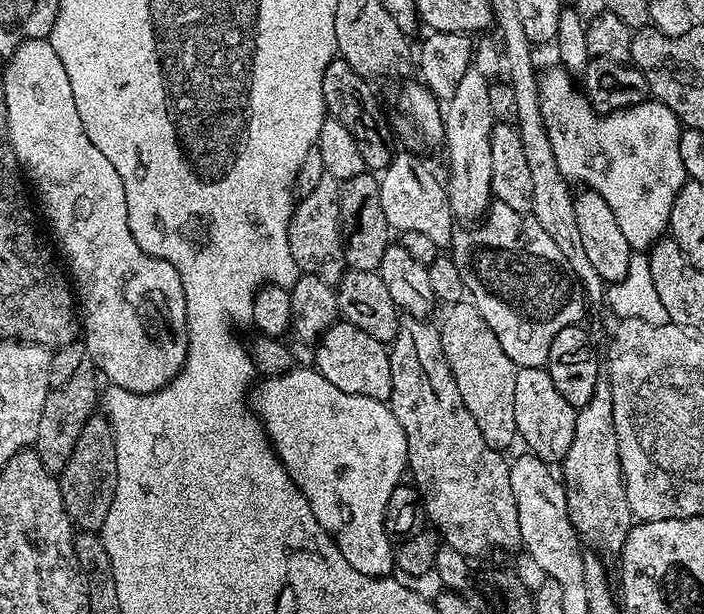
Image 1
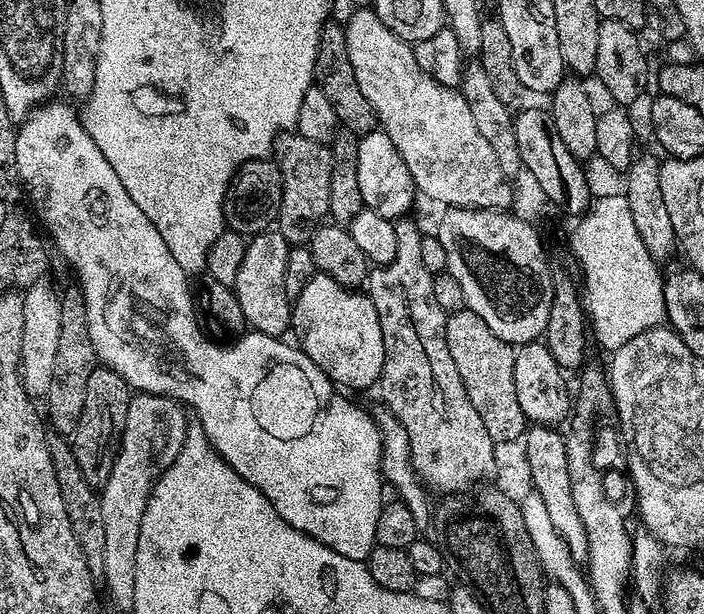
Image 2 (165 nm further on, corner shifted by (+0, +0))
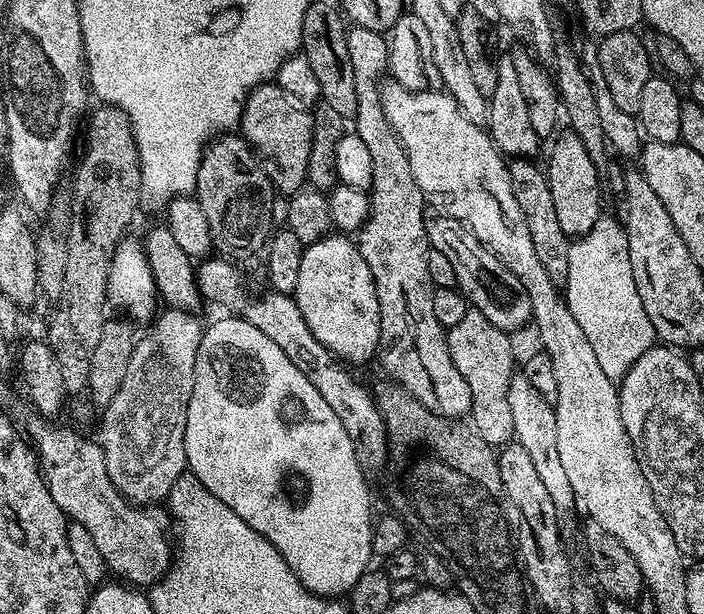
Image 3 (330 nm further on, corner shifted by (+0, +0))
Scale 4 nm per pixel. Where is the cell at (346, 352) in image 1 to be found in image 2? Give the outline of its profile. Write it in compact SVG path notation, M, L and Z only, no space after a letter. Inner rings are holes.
M317 274L306 282L302 294L294 298L291 327L296 332L300 351L306 353L328 376L333 384L344 388L368 388L379 381L384 365L384 343L382 342L382 326L378 322L378 310L374 310L374 302L363 291L344 288L334 278Z

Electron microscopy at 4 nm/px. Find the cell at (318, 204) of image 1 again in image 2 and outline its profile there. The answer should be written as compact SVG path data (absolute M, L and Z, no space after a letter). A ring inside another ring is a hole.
M287 132L277 137L274 150L278 155L282 178L282 202L279 203L276 228L289 245L302 246L311 239L312 233L323 220L329 217L332 149L328 144L314 142L300 133Z

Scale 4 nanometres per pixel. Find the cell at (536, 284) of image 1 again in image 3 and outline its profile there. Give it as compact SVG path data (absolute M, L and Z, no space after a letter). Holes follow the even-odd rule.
M440 214L437 220L429 219L424 225L428 242L437 248L454 265L456 283L461 292L468 298L469 305L477 308L494 326L503 332L515 333L515 328L526 325L532 319L530 298L526 298L526 290L516 275L482 243L465 224L452 219L447 214Z

